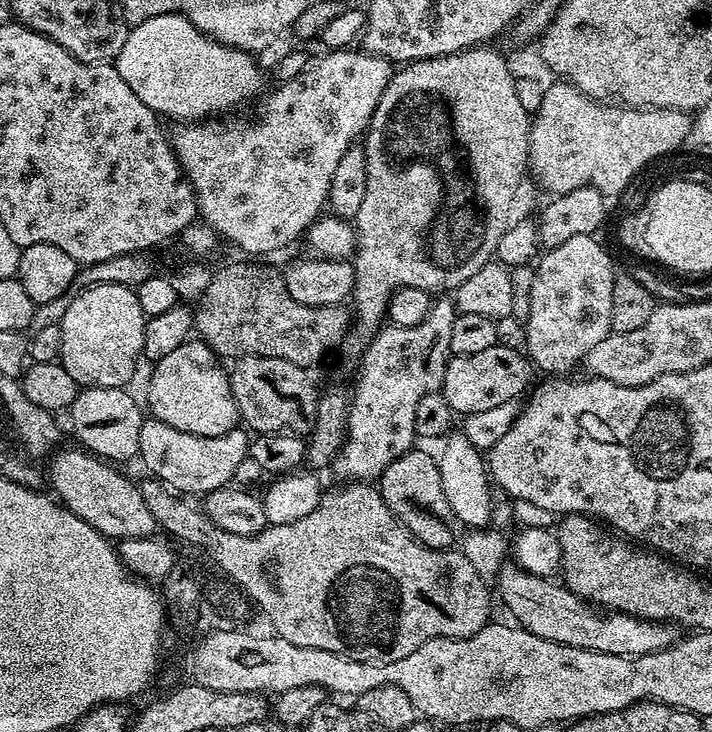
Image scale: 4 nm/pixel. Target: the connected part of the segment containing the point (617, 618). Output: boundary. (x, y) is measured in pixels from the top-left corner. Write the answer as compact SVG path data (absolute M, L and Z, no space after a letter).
M515 562L501 563L494 584L495 587L500 587L499 603L501 600L512 611L511 619L519 627L525 628L530 634L538 634L538 638L546 638L562 646L594 650L598 654L645 656L666 650L678 639L677 629L671 623L639 620L636 616L627 616L625 612L601 610L575 596L563 583L546 576L530 574Z

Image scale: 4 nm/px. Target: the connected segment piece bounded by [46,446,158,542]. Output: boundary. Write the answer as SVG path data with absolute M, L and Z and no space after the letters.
M79 446L71 447L61 447L53 452L46 464L46 480L47 483L52 483L53 490L51 489L51 491L58 497L59 503L63 504L65 508L69 508L73 514L85 520L90 526L94 526L94 530L98 530L113 542L153 535L157 531L158 525L154 514L150 514L150 506L146 506L146 502L142 498L139 483L135 479L127 480L116 469L119 467L101 460L98 456L93 456L91 452Z

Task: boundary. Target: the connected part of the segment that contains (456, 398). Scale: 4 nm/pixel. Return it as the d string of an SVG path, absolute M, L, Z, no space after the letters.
M496 343L490 346L490 350L482 350L479 354L452 356L446 366L442 391L446 402L450 402L453 413L481 412L490 410L493 406L502 406L502 402L523 397L533 383L532 372L534 373L534 365L523 351L510 350Z

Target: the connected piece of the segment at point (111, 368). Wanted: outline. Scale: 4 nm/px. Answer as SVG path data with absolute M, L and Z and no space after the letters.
M93 284L83 290L85 292L77 291L69 299L68 309L59 324L62 334L59 363L78 386L122 388L131 385L136 359L139 361L142 356L146 319L135 291L121 284Z

